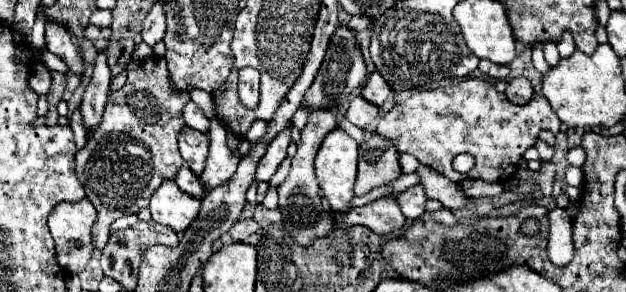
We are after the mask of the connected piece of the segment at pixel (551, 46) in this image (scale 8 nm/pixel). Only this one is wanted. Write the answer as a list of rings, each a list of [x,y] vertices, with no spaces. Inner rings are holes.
[[[551,41],[544,45],[544,57],[550,66],[556,66],[560,60],[557,45]]]

